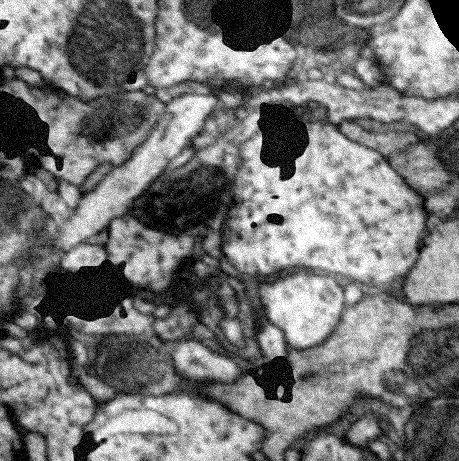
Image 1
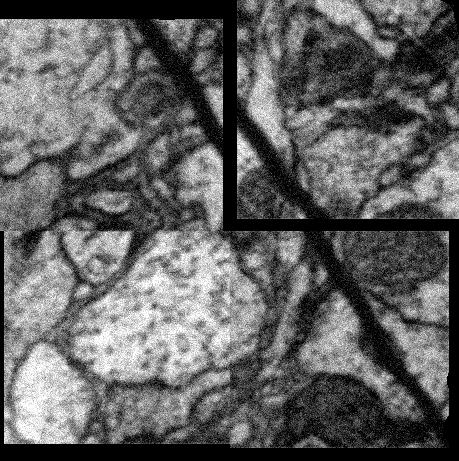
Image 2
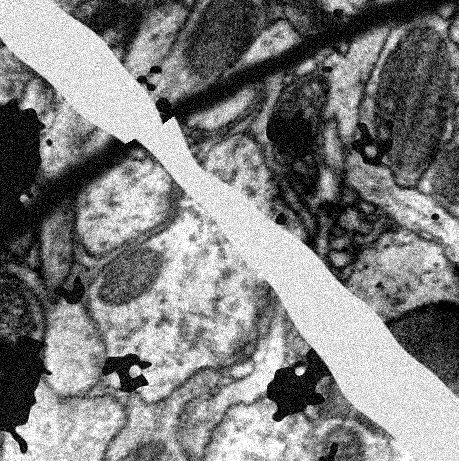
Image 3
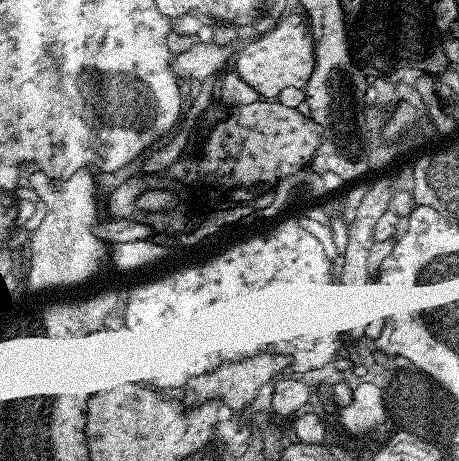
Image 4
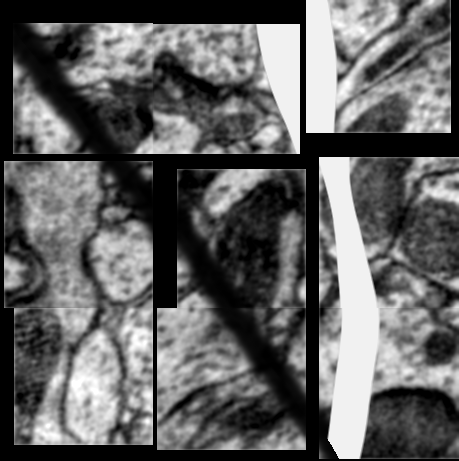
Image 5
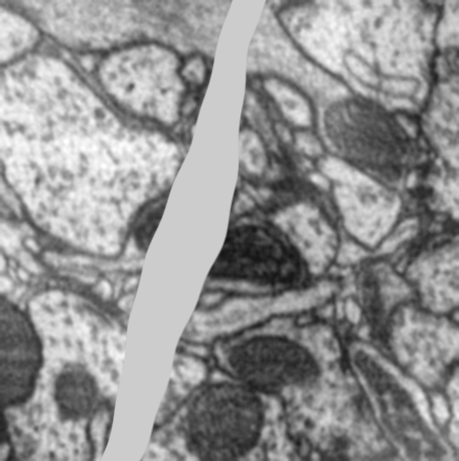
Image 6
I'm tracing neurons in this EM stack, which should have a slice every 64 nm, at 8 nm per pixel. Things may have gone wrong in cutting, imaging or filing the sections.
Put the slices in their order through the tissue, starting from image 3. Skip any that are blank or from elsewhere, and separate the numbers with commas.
3, 5, 6, 1, 2, 4

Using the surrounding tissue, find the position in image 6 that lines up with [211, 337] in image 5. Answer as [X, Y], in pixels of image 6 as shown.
[48, 161]

